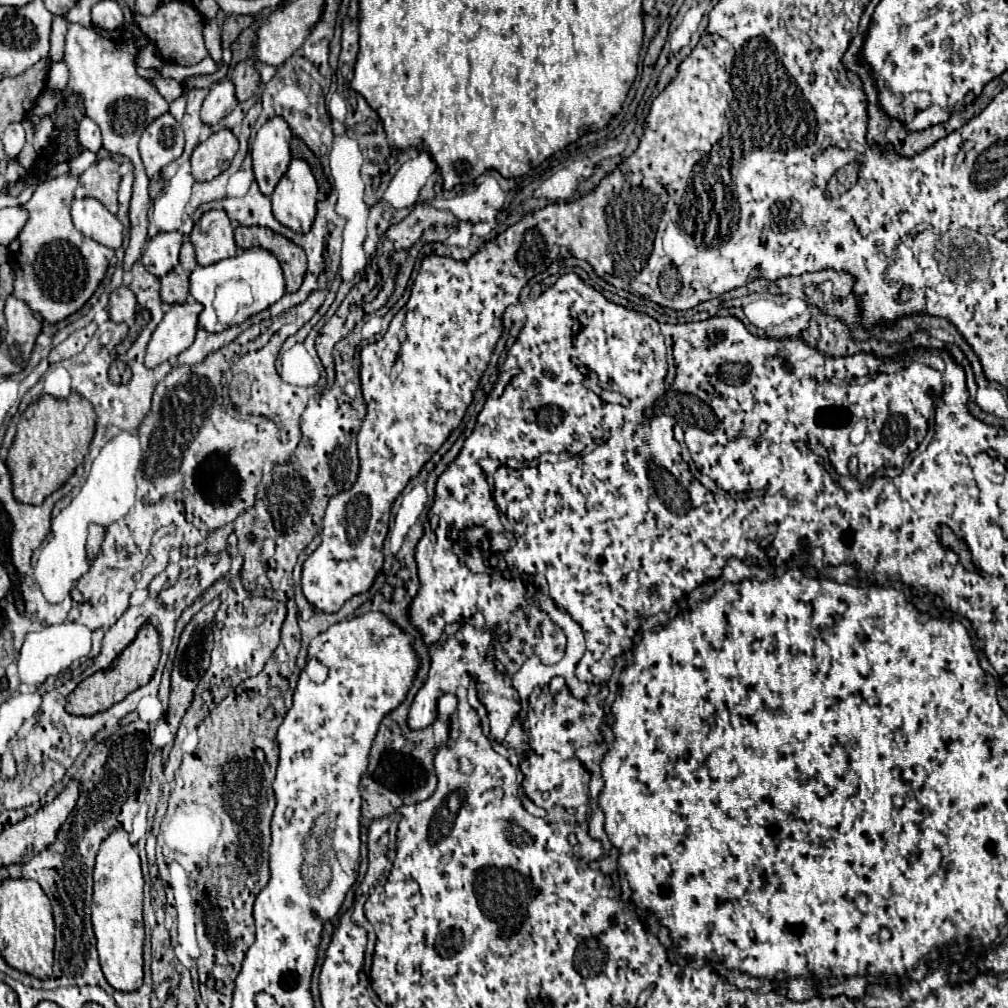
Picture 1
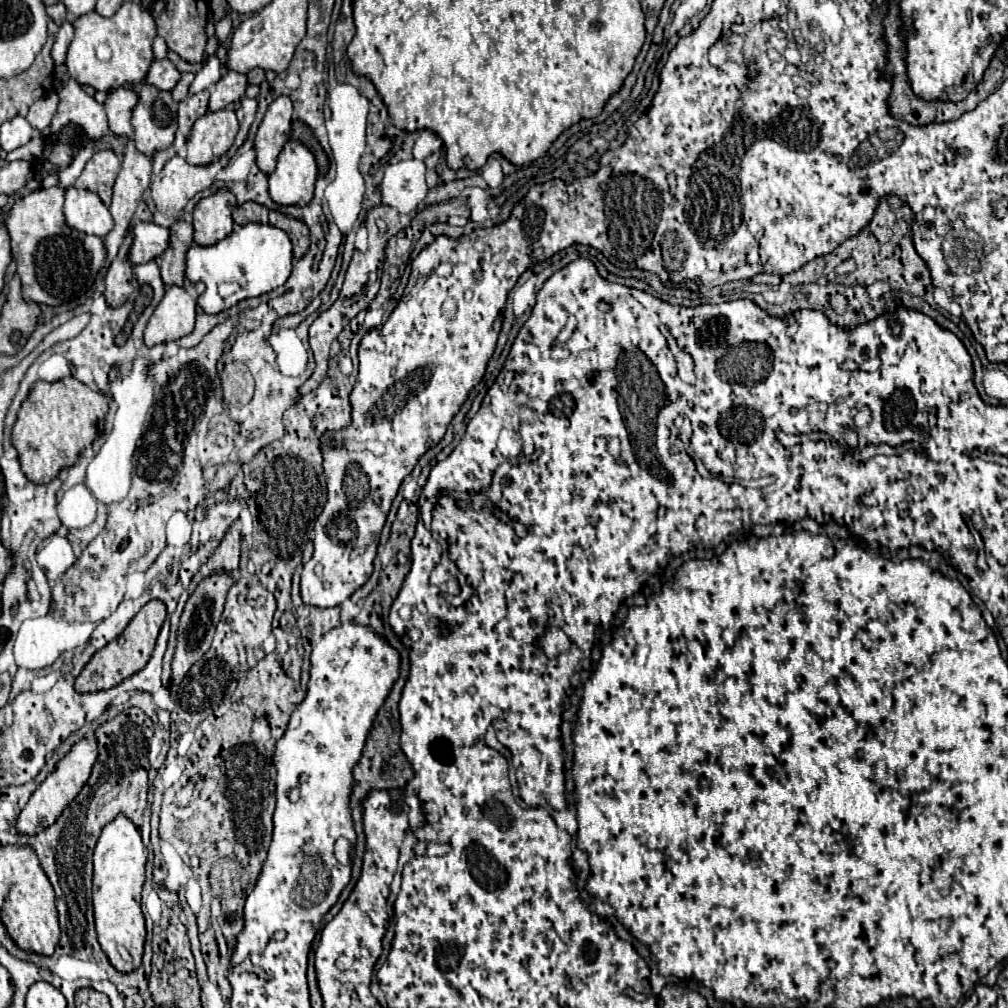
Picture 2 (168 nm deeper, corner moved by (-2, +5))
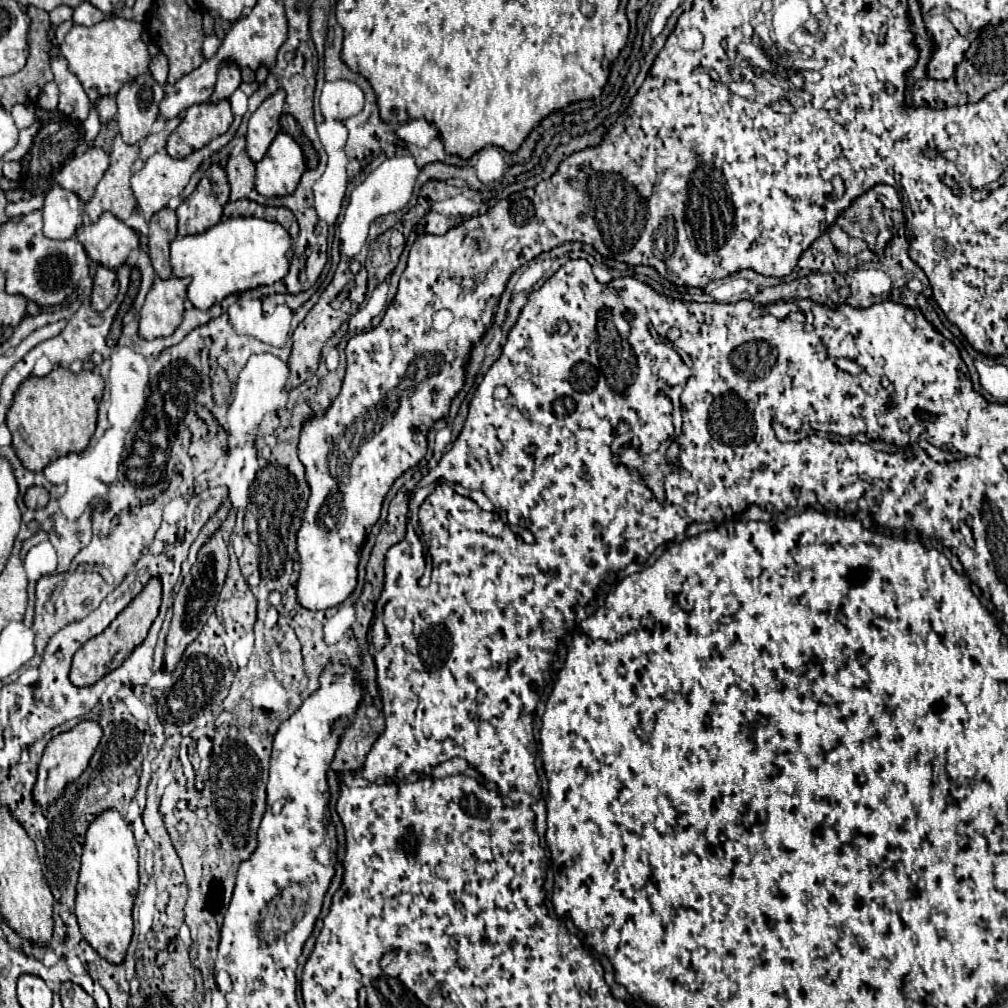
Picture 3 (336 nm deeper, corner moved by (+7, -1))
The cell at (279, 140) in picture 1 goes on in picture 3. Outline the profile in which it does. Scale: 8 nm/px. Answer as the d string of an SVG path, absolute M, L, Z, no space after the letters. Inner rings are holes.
M279 88L249 118L249 130L245 138L247 138L247 156L253 162L261 162L273 138L279 134L279 118L283 114L283 106L285 106L285 92Z

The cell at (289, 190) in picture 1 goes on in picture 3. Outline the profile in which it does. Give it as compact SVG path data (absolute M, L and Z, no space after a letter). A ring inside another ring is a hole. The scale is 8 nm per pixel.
M279 132L265 158L257 162L255 188L265 198L289 196L299 186L303 172L305 160L301 148L291 136Z

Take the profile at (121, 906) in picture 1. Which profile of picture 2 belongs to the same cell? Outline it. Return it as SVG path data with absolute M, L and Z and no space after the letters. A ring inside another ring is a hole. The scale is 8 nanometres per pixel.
M118 814L110 824L102 828L93 851L92 904L98 942L106 956L110 958L112 966L120 972L132 972L142 962L146 927L145 918L140 910L140 892L146 879L146 858L148 850L142 842L138 826L130 818ZM118 944L124 944L128 948L128 952L132 954L132 962L122 960L122 956L116 950Z

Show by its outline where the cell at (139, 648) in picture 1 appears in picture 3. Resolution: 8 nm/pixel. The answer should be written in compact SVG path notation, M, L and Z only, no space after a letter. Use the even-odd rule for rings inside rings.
M151 578L151 582L145 586L145 590L107 626L107 630L103 634L91 638L89 642L85 642L85 646L81 646L81 650L77 650L77 654L73 656L73 666L71 666L71 674L69 674L71 684L79 686L79 688L93 686L105 674L119 668L131 656L131 652L147 638L147 630L151 628L153 620L157 618L159 604L161 604L161 584L157 578Z

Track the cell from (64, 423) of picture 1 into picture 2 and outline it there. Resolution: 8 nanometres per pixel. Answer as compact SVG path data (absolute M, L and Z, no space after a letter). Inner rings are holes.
M66 376L58 382L38 380L22 402L12 428L12 444L20 454L24 474L34 484L46 484L56 478L62 468L72 466L84 446L90 446L98 438L98 420L104 418L106 412L108 396L92 390L74 376Z

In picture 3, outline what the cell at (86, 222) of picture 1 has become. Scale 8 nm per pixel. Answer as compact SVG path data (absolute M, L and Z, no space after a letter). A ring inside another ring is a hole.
M53 186L43 204L43 230L45 236L53 240L75 238L77 230L85 222L85 208L77 194L63 190L61 186Z

